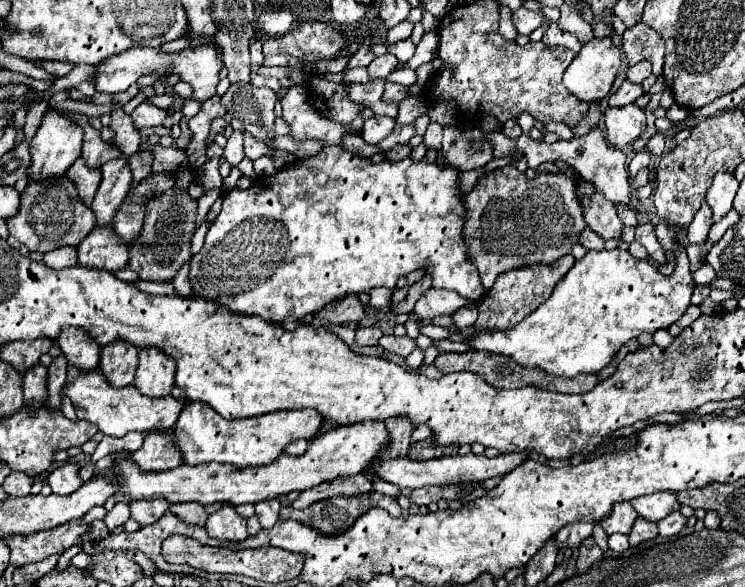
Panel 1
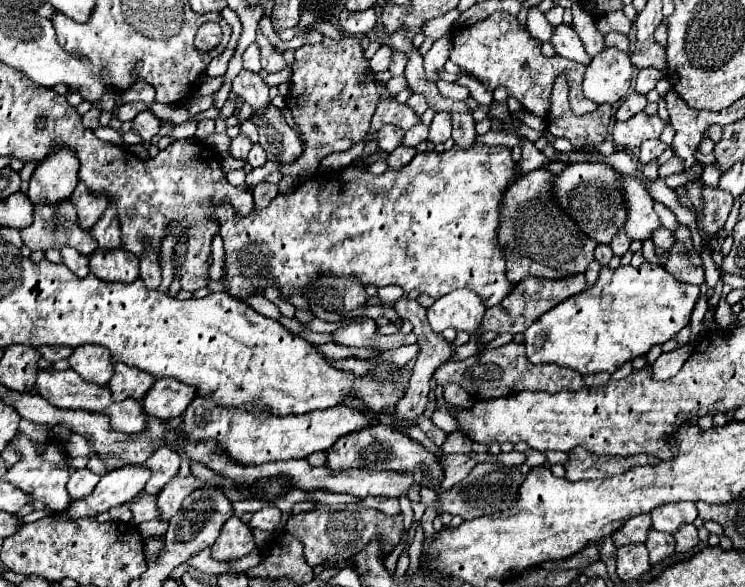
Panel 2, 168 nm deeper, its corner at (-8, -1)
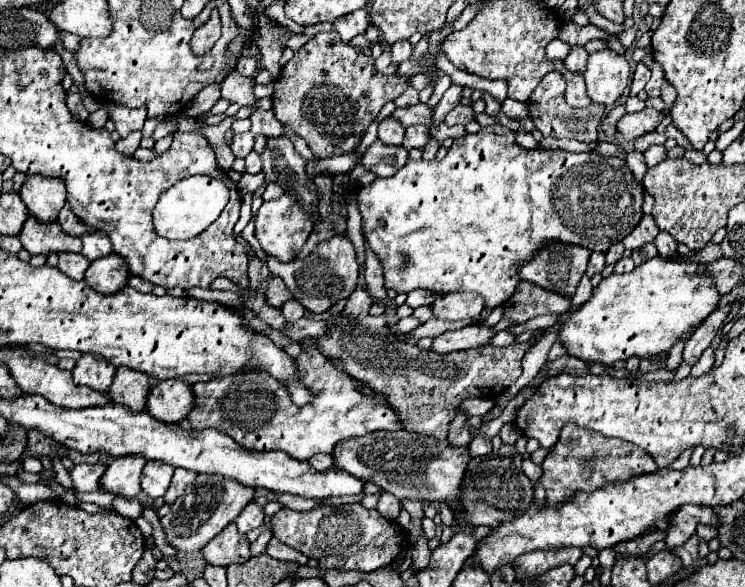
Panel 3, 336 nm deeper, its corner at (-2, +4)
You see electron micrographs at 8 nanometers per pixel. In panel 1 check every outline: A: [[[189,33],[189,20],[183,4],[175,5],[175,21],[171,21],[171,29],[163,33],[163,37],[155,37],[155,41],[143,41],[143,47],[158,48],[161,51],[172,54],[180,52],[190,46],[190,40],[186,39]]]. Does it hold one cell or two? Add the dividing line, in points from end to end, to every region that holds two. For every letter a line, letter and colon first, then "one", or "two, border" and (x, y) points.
A: two, border (185, 38), (179, 37), (169, 40), (158, 48)

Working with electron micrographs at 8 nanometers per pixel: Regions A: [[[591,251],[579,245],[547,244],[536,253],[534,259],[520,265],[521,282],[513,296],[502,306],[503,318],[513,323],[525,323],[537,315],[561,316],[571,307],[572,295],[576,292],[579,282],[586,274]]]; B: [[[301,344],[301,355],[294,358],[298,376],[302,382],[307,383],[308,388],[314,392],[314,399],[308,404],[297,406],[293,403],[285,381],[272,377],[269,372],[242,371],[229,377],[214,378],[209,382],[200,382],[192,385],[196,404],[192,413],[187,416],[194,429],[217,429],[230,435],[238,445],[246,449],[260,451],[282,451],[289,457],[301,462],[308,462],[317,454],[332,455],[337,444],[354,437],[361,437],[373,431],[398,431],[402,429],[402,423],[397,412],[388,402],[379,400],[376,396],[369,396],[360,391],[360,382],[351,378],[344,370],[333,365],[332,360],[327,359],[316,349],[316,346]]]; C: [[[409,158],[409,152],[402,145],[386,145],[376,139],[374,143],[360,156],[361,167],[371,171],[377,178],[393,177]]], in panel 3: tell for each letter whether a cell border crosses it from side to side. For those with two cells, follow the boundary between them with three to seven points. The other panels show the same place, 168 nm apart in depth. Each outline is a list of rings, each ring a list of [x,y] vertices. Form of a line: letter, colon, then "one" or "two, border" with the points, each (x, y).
A: two, border (521, 280), (526, 280), (529, 283), (571, 298)
B: one
C: one

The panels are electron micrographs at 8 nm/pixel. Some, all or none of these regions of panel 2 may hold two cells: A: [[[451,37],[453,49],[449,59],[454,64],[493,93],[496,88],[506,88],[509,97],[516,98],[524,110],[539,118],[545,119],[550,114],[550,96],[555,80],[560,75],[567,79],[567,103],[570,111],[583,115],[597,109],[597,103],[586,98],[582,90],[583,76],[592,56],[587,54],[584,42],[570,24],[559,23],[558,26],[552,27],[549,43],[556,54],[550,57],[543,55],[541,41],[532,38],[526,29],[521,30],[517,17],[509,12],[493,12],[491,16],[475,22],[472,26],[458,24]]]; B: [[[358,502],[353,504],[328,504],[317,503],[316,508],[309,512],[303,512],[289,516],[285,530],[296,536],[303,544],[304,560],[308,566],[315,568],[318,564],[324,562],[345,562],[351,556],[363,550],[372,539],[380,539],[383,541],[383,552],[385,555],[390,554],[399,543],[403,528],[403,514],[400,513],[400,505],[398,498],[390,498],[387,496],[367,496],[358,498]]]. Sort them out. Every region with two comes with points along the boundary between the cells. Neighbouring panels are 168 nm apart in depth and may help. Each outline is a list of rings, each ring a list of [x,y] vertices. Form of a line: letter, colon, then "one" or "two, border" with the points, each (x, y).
A: two, border (556, 54), (559, 53), (574, 59), (585, 66)
B: two, border (356, 504), (377, 508), (390, 514), (400, 513)

